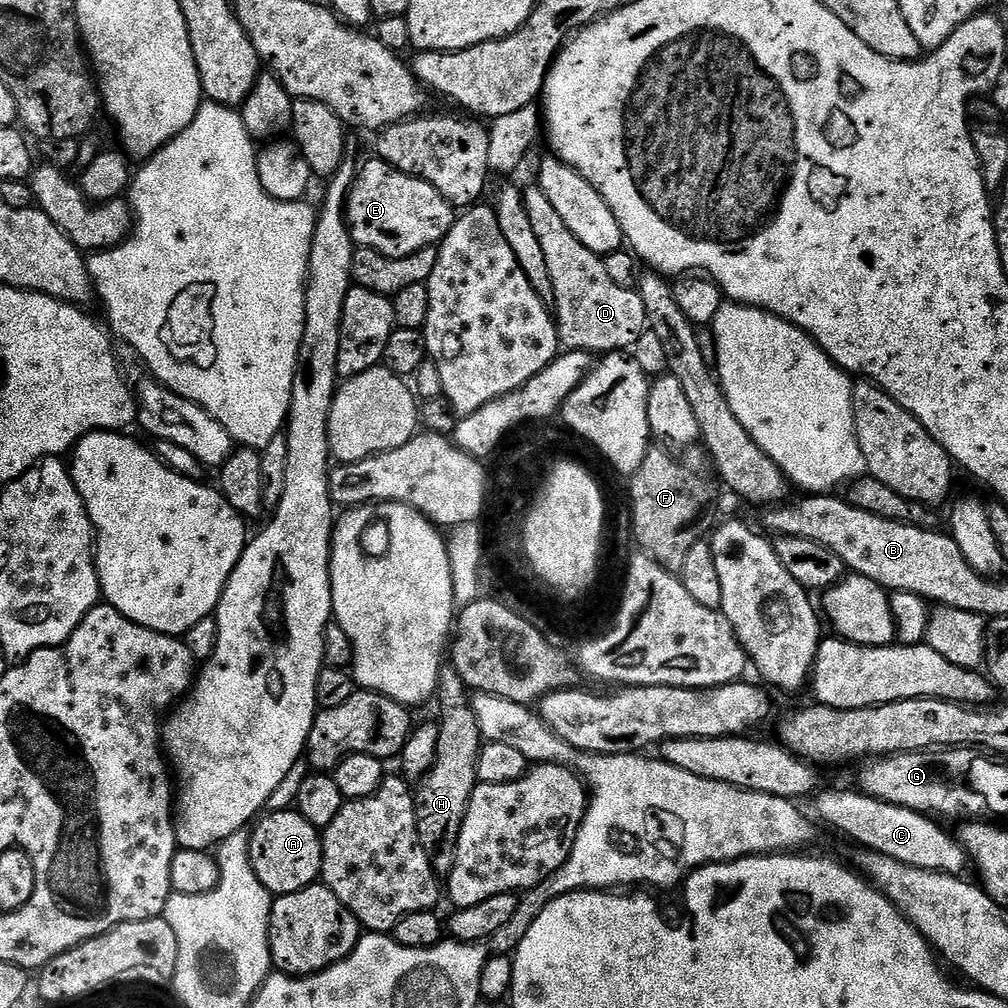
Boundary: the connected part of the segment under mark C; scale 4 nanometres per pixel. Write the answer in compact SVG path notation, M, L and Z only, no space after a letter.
M828 788L817 791L816 812L836 832L849 836L861 849L878 854L886 854L886 858L898 858L900 864L914 866L931 872L944 872L948 876L963 877L964 867L969 867L968 853L955 835L952 836L944 828L939 828L931 815L915 812L906 806L891 804L864 792L853 790L846 792L840 788Z

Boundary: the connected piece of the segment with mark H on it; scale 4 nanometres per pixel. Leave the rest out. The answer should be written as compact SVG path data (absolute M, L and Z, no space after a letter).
M445 663L440 669L438 701L444 717L438 720L440 733L436 757L432 769L419 781L415 789L416 825L422 850L434 866L436 875L448 877L454 870L454 858L458 850L458 834L462 834L462 822L470 806L470 798L477 786L478 758L482 747L482 737L478 718L470 714L470 689L464 685L458 670L452 663Z

